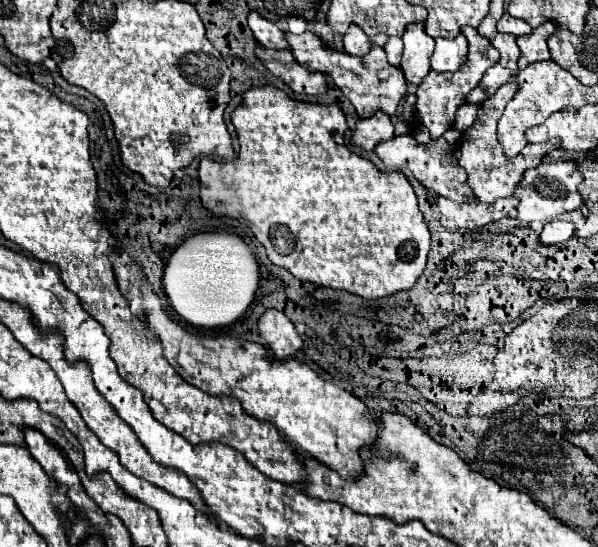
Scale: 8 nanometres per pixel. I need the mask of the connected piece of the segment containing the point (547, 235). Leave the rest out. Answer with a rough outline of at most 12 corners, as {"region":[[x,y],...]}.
{"region":[[551,221],[539,237],[543,245],[567,241],[575,231],[569,221]]}

